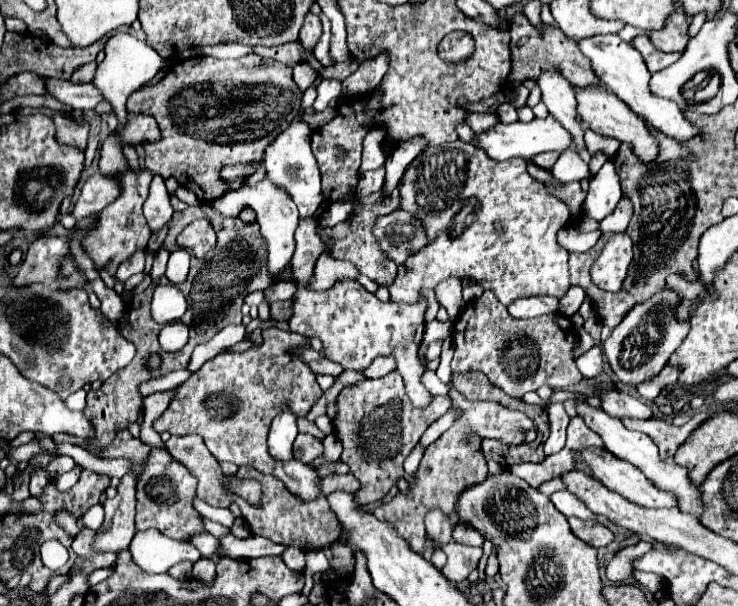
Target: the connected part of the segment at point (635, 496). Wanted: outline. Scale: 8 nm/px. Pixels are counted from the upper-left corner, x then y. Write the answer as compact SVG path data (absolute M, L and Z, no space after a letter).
M590 447L582 449L580 461L592 469L592 475L600 479L608 489L616 491L624 499L642 507L674 507L676 499L672 493L656 489L638 467L618 459L608 449Z

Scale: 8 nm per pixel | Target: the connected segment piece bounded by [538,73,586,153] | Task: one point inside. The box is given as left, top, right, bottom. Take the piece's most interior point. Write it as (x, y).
(557, 94)

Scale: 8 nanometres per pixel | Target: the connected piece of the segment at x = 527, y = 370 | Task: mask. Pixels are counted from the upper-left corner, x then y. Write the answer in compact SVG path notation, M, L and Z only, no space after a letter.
M482 293L480 299L466 305L454 323L454 359L452 371L482 371L490 381L508 385L510 397L522 397L542 385L552 389L572 389L582 375L574 365L572 321L562 313L550 313L536 319L516 319L494 297Z

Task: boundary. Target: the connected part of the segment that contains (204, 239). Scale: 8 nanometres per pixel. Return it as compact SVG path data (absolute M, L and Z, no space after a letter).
M192 221L180 235L178 245L196 259L204 259L217 244L216 233L206 221Z

